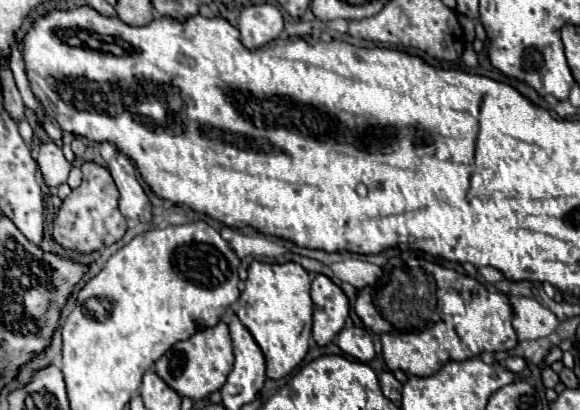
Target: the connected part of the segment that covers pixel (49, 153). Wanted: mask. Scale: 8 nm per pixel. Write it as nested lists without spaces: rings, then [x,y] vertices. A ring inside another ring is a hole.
[[[52,141],[40,145],[36,163],[38,163],[38,167],[40,167],[42,175],[44,175],[46,185],[50,185],[50,187],[58,187],[60,183],[66,183],[68,173],[72,169],[72,165],[64,159],[62,149]]]

